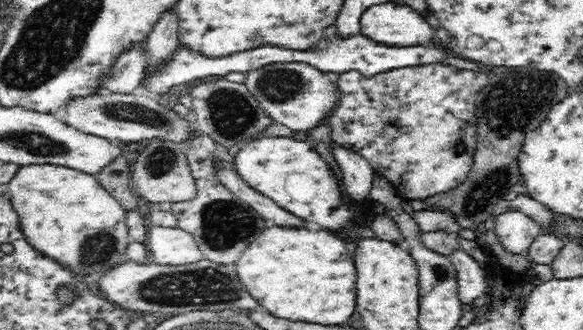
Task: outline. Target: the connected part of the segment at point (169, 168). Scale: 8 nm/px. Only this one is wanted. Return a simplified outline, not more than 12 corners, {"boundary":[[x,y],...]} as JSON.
{"boundary":[[156,138],[131,163],[151,207],[195,197],[186,148]]}

